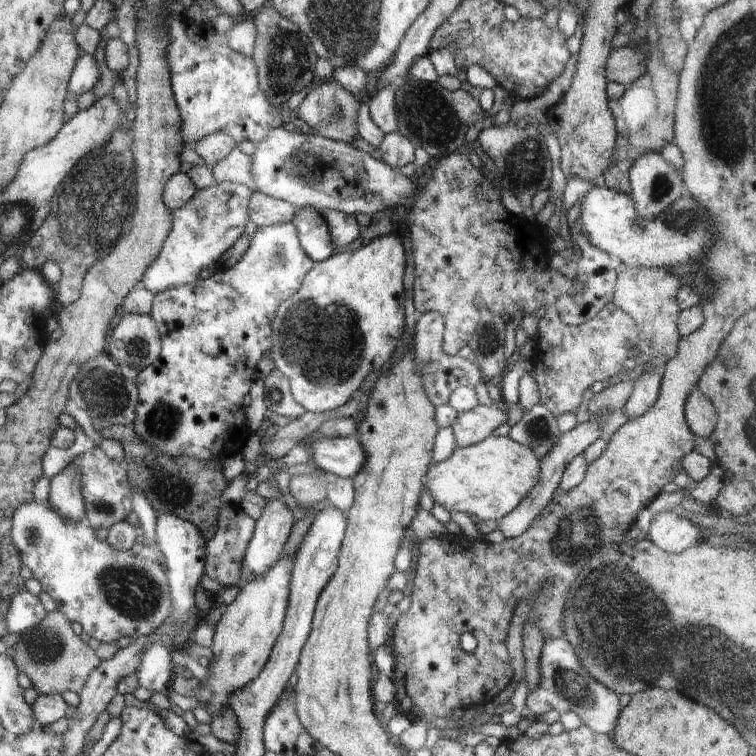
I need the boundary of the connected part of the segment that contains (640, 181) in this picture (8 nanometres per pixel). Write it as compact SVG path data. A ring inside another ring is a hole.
M649 152L640 155L628 173L631 184L631 197L640 218L658 219L663 217L671 204L684 194L683 176L660 153Z

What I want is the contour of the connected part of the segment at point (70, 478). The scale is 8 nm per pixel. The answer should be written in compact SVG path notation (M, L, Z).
M70 463L50 479L48 502L63 517L79 521L85 512L81 490L81 474L75 464Z

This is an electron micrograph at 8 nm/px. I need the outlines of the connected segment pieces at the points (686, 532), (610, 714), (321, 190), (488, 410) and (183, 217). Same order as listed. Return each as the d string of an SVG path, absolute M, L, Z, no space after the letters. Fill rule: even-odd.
M673 510L655 514L645 536L655 545L671 553L693 547L701 540L700 527L685 517L676 515Z
M553 636L544 638L539 673L538 686L526 699L531 716L538 718L549 710L556 710L559 713L574 712L581 719L581 724L586 725L590 730L612 735L620 714L620 696L586 672L575 655L572 645L565 638Z
M284 127L271 130L271 133L262 142L255 146L252 159L252 170L255 176L257 190L268 196L282 199L300 207L314 207L317 211L333 210L349 215L367 214L372 217L380 211L390 213L400 209L399 203L411 196L416 190L413 182L416 176L406 177L400 170L388 166L386 163L376 160L368 153L360 151L353 144L324 138L319 134L303 135L289 132Z
M503 403L491 407L478 404L474 410L457 412L456 422L451 426L455 443L458 447L479 443L507 420L508 415Z
M224 181L214 183L206 190L196 192L195 195L182 208L171 214L171 231L164 241L158 256L149 265L141 278L144 288L151 293L168 291L174 287L181 287L193 283L198 279L202 268L215 265L221 256L243 235L245 226L249 221L249 200L254 192L240 183Z

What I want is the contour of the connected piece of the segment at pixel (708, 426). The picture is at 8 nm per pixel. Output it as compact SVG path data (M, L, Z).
M694 387L686 399L685 417L690 430L696 436L709 438L715 429L718 413L712 401Z

